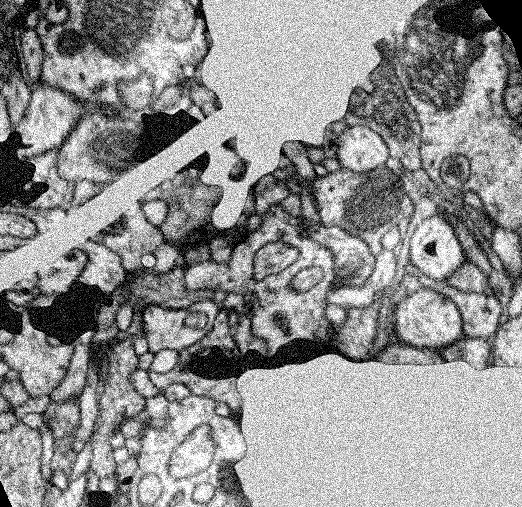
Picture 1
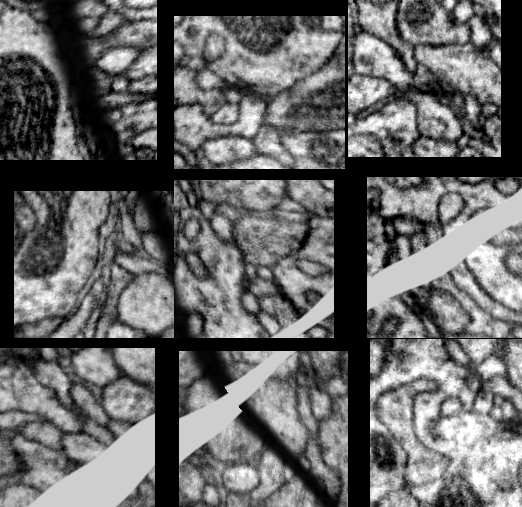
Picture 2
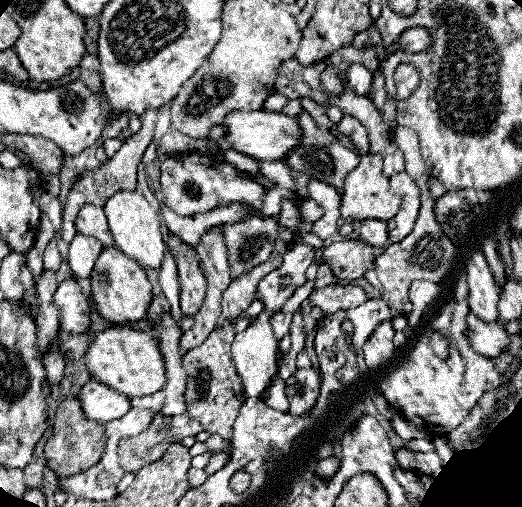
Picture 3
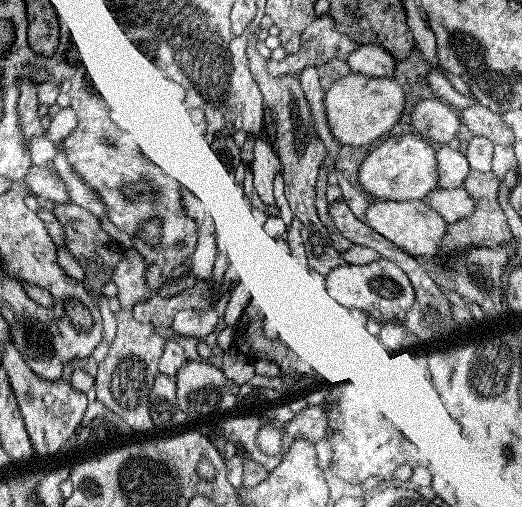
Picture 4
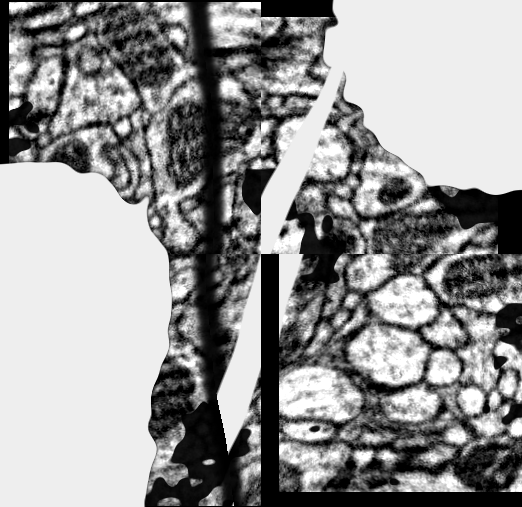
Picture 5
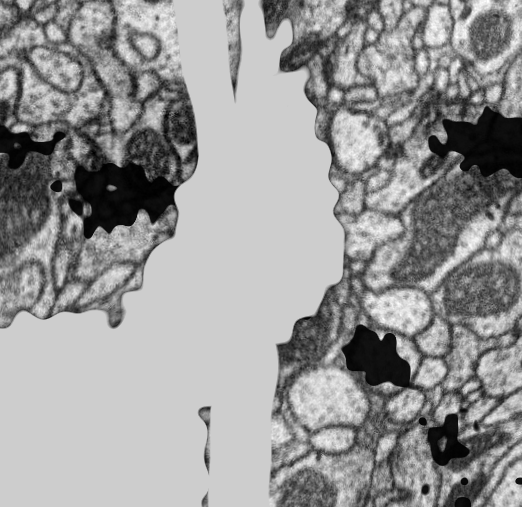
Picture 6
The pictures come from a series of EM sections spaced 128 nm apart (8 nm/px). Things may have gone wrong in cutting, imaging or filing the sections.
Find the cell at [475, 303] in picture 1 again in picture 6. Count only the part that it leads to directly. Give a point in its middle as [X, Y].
[430, 372]

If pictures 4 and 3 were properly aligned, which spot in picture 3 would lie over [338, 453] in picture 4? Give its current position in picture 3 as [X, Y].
[273, 40]

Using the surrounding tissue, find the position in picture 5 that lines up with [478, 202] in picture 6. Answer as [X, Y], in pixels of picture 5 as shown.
[435, 235]

